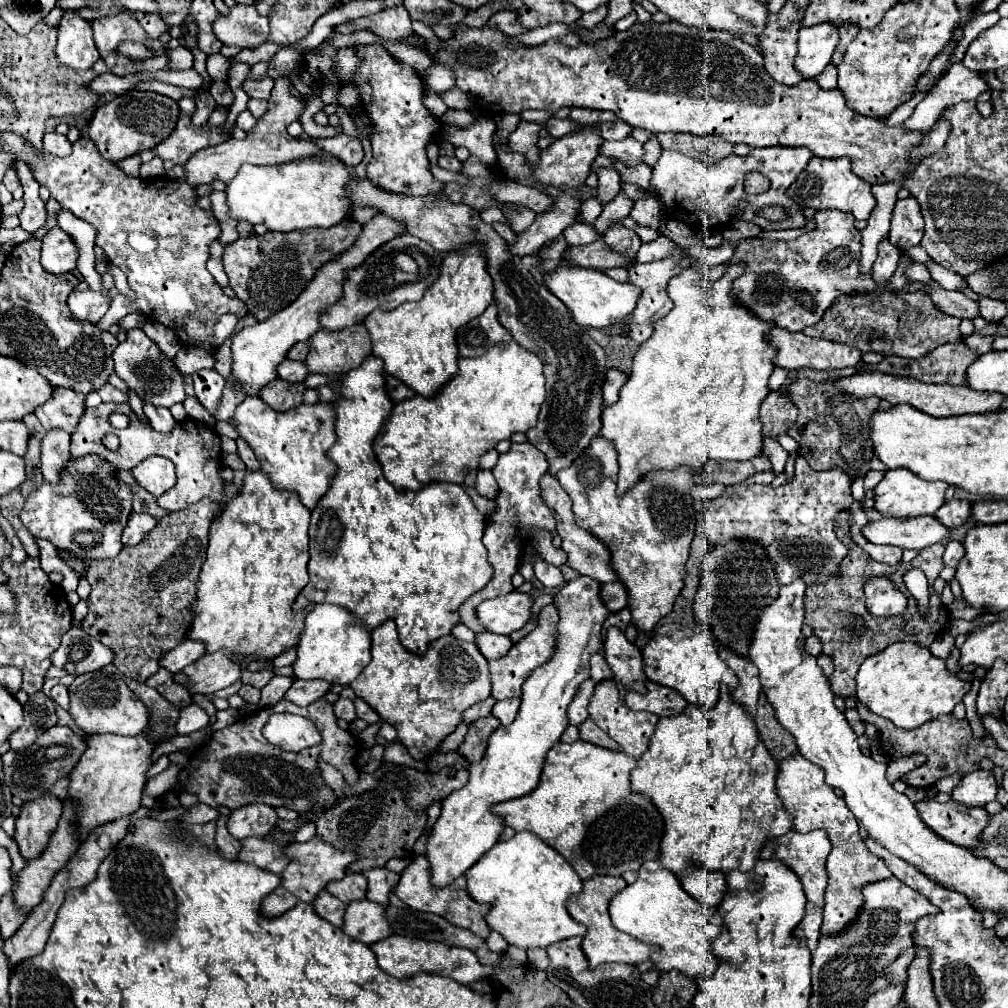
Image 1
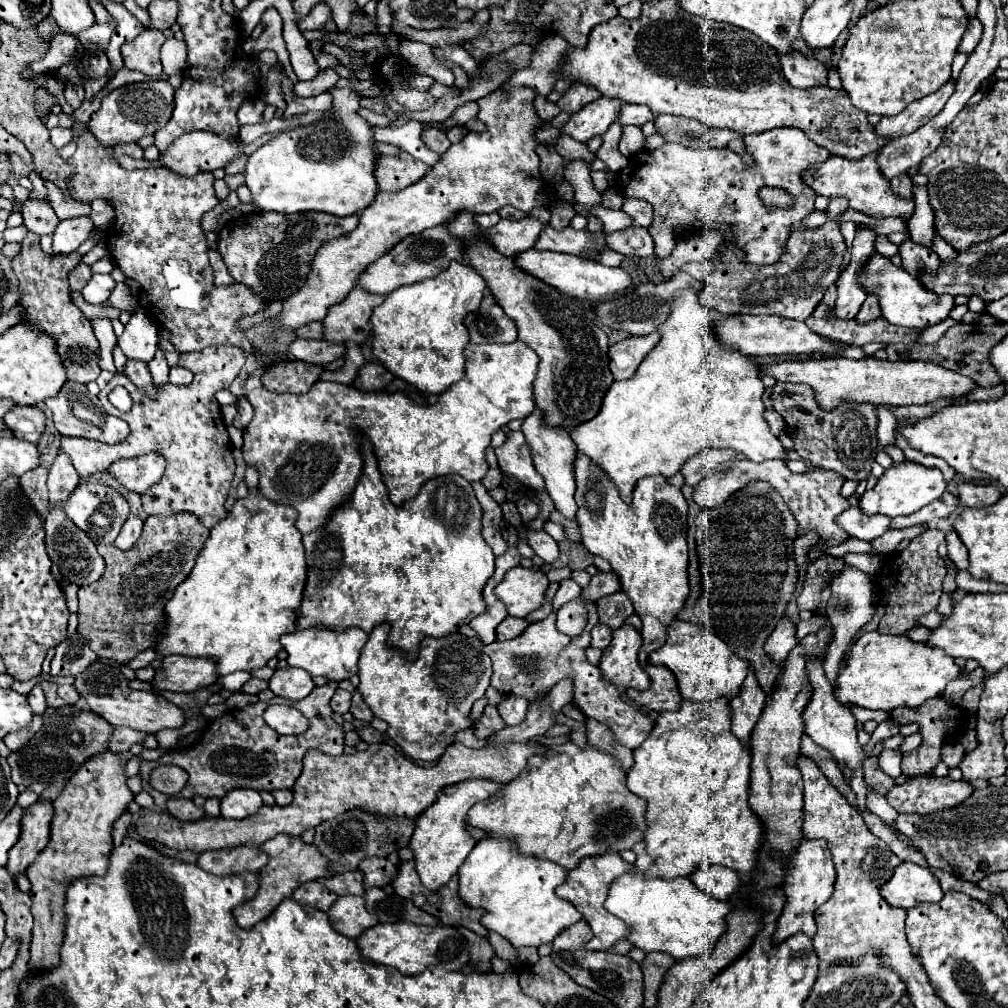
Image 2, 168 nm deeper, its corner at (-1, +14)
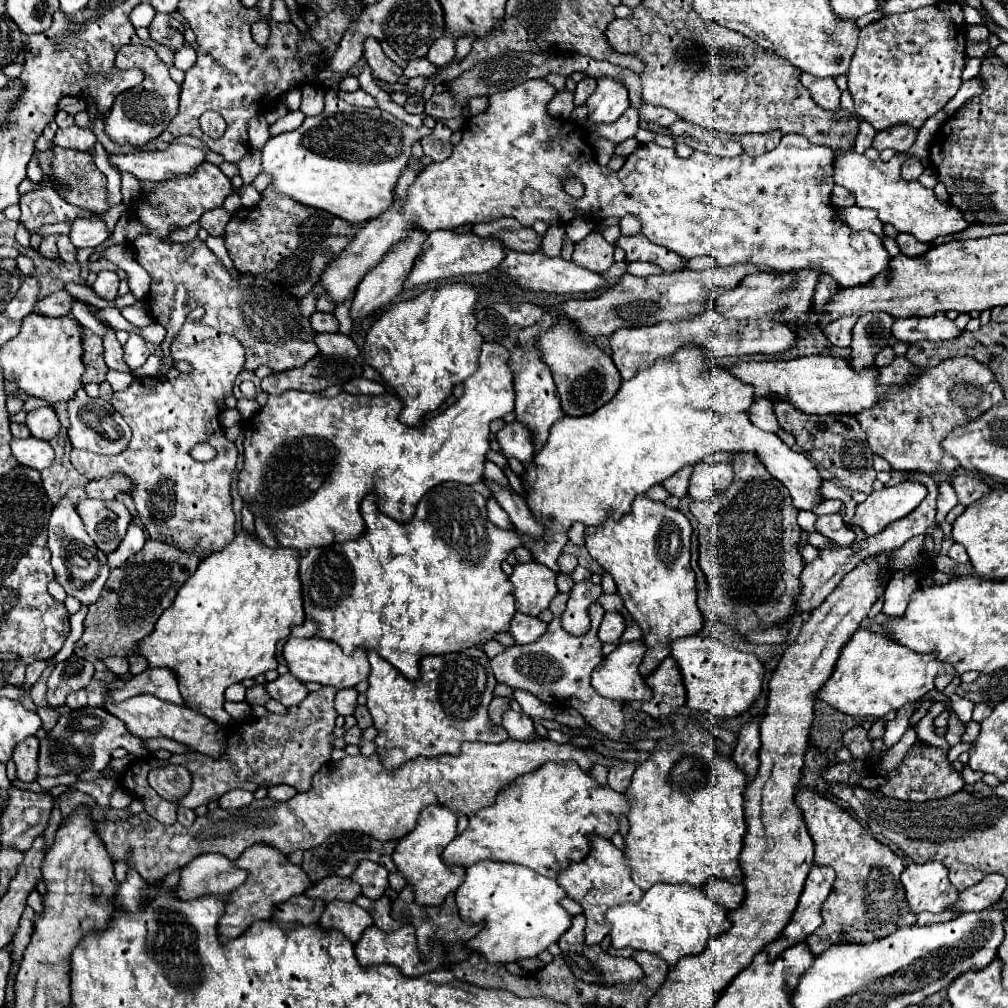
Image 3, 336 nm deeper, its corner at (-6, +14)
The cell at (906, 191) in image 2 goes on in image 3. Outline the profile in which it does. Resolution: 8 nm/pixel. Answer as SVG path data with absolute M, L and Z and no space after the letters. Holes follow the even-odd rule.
M909 158L909 160L905 160L905 164L901 168L901 178L911 182L911 180L917 180L921 176L921 172L923 172L923 166L917 160Z

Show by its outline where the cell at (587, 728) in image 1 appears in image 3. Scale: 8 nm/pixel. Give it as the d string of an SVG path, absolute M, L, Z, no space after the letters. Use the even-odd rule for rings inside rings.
M611 758L611 764L613 766L609 766L609 780L607 780L607 784L613 790L617 790L617 792L625 792L629 788L631 776L635 772L635 764L619 760L619 758Z

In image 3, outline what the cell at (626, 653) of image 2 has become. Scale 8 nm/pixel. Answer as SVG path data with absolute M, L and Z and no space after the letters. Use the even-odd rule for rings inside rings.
M643 640L619 644L603 662L593 670L593 688L605 698L631 702L649 700L651 688L639 674L639 664L643 660L647 646Z

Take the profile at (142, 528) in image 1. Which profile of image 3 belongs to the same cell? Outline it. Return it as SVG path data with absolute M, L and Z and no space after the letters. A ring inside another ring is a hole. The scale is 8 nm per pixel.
M131 522L123 542L119 544L119 548L107 556L109 558L109 566L111 568L121 566L125 560L129 560L133 554L137 554L143 548L143 544L145 544L145 532L135 522Z

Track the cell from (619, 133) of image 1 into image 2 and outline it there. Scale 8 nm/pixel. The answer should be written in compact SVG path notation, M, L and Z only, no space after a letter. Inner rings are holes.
M624 104L622 112L620 112L620 118L618 118L618 122L622 126L628 126L628 124L642 126L642 124L654 122L654 120L656 120L656 116L642 104Z

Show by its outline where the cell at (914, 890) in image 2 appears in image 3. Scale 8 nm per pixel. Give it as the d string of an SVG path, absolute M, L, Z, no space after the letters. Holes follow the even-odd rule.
M941 862L909 864L901 874L901 882L913 914L923 910L939 914L939 910L945 910L945 906L955 904L959 898L959 892L949 882L947 870Z

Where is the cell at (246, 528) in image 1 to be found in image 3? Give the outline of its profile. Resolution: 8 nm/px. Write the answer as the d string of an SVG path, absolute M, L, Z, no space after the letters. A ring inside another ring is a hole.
M241 530L223 550L207 556L189 582L181 586L173 606L161 614L155 630L143 638L141 654L149 660L151 668L167 666L177 674L181 696L187 704L199 708L199 712L213 718L217 724L227 724L231 716L223 710L225 688L245 678L255 678L267 670L275 670L277 642L289 638L291 626L301 624L303 618L299 552L283 546L269 548L257 538L257 534L247 534Z

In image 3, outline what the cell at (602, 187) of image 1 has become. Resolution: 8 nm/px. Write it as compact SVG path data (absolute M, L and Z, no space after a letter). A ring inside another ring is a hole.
M629 108L617 122L609 124L609 126L597 126L593 128L593 132L597 136L603 136L607 140L611 140L613 144L621 144L627 138L633 138L639 130L639 122L637 122L637 110Z

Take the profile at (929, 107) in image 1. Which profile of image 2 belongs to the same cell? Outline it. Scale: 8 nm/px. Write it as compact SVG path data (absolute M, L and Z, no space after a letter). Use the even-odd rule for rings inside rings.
M950 80L948 86L944 86L942 90L934 92L934 94L930 94L918 102L912 102L900 114L882 118L874 128L876 134L892 140L892 138L898 138L898 136L904 136L904 134L918 130L920 126L924 126L930 118L934 118L942 110L946 100L952 96L952 90L954 90L954 82Z

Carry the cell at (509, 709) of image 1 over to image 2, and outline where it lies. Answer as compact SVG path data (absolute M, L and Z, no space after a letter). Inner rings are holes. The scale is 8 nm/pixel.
M508 694L502 704L498 704L498 712L508 726L520 724L526 718L526 710L528 710L528 702L524 698L518 698L512 694Z

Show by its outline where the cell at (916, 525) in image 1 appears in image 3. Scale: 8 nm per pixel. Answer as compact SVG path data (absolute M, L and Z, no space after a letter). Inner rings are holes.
M829 514L817 518L817 532L831 538L839 546L849 546L855 540L855 532L845 524L841 514Z

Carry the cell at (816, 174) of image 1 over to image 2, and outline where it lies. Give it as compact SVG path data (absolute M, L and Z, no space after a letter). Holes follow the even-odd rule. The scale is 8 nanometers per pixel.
M868 154L862 160L846 160L840 156L830 156L824 164L818 164L814 168L810 168L808 172L804 172L804 182L826 198L846 196L850 200L850 208L854 208L866 216L874 216L874 218L894 216L894 218L908 222L910 216L914 214L914 200L898 198L892 192L890 180L884 178L884 174L880 172L876 154Z

